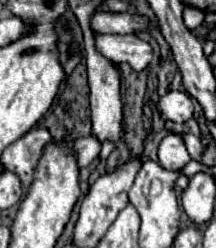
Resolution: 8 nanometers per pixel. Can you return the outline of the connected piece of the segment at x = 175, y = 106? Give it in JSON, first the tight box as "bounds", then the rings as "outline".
{"bounds":[158,92,194,124],"outline":[[[168,92],[158,100],[158,112],[164,120],[184,124],[194,116],[194,106],[186,92]]]}

